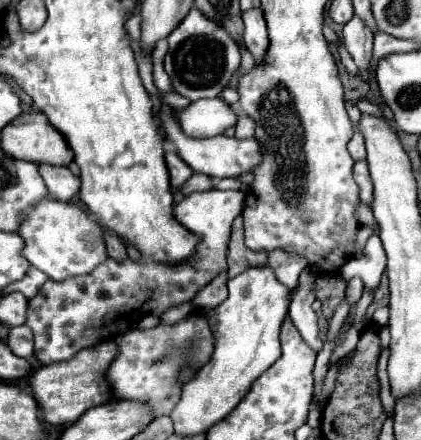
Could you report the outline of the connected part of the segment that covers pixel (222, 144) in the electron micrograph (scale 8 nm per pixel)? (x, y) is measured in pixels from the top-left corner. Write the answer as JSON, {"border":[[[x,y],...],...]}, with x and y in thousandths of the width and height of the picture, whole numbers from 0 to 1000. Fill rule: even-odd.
{"border":[[[382,255],[382,282],[392,286],[397,314],[411,323],[420,350],[463,386],[477,395],[492,395],[501,405],[563,405],[572,395],[596,391],[620,373],[620,323],[606,314],[544,314],[544,309],[506,309],[506,314],[449,314],[435,305],[406,255]]]}

